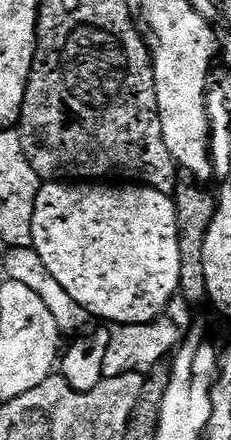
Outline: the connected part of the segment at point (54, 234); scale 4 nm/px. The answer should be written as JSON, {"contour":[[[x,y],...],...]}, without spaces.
{"contour":[[[46,182],[41,185],[36,194],[36,206],[32,210],[32,249],[33,255],[38,255],[40,263],[46,267],[45,275],[54,279],[68,295],[80,305],[83,313],[99,316],[102,320],[110,320],[111,325],[152,323],[163,315],[162,307],[180,289],[180,242],[178,241],[178,208],[173,199],[165,192],[145,186],[111,186],[106,182]]]}

